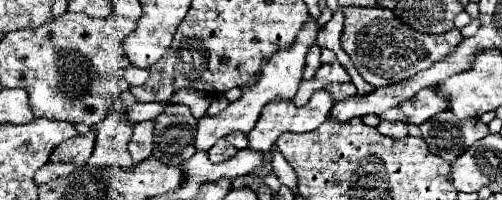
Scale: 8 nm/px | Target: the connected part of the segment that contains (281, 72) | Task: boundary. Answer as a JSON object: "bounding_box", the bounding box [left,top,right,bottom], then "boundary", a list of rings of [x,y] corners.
{"bounding_box":[196,19,318,151],"boundary":[[[308,19],[304,23],[304,27],[298,31],[298,37],[296,41],[292,43],[292,47],[288,49],[282,49],[278,53],[274,53],[274,57],[262,67],[262,75],[260,75],[260,81],[252,87],[244,87],[242,89],[242,99],[230,103],[220,115],[216,117],[206,117],[206,119],[200,119],[198,121],[198,129],[196,129],[196,149],[198,151],[208,151],[218,139],[234,133],[234,131],[240,131],[240,133],[250,133],[260,117],[260,111],[262,107],[276,99],[276,97],[284,97],[284,99],[292,99],[298,91],[298,85],[302,81],[302,69],[304,69],[304,57],[308,53],[308,49],[314,45],[316,41],[316,35],[318,35],[318,25],[314,19]]]}

